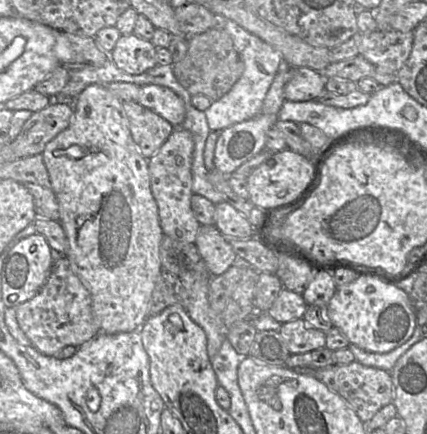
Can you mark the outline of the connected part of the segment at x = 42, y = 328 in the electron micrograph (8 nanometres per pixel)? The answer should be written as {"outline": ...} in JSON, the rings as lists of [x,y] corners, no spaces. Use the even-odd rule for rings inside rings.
{"outline":[[[56,256],[50,274],[31,299],[16,307],[17,321],[31,341],[42,354],[54,356],[66,346],[79,347],[99,334],[91,306],[91,297],[65,256]]]}

